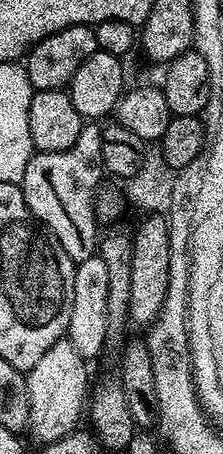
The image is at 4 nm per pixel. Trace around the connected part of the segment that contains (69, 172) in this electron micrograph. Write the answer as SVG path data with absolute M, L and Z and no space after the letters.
M87 122L80 129L80 137L76 137L76 145L72 145L72 149L39 151L31 155L20 184L30 212L56 237L64 253L68 253L76 265L95 254L100 242L100 224L94 217L94 192L100 186L98 178L104 175L103 138L103 128L97 122Z

